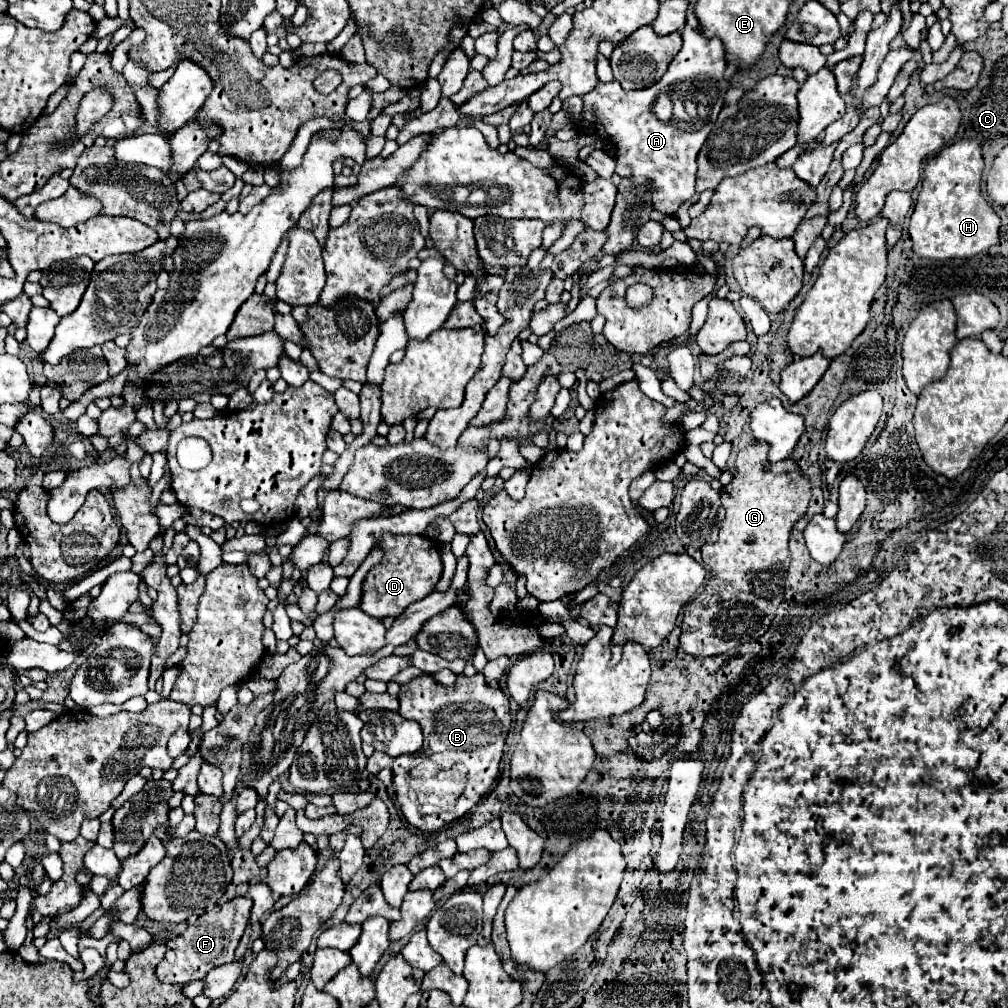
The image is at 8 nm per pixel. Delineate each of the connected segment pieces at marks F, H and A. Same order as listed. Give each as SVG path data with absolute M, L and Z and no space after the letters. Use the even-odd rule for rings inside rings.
M236 897L232 901L226 901L224 905L214 905L206 913L202 913L196 923L192 923L182 935L166 941L166 955L164 961L156 967L156 975L162 983L176 983L184 985L196 979L204 979L208 971L212 971L218 965L224 965L234 959L234 949L244 935L248 915L252 909L252 899L248 897Z
M974 139L956 141L926 161L922 191L908 225L912 251L918 257L934 261L968 259L996 245L1000 217L980 193L982 169L982 149Z
M686 27L682 31L682 41L682 49L672 59L664 77L648 89L626 91L618 81L598 81L596 87L582 97L582 119L574 123L580 135L596 135L602 141L614 143L618 155L626 157L616 159L618 173L640 179L636 183L652 181L654 209L668 215L674 215L680 205L694 195L696 155L712 131L712 125L722 109L722 97L730 87L724 79L726 59L720 39L708 39L700 35L700 31ZM660 95L668 95L672 103L682 103L684 115L674 113L670 119L660 119L654 113L654 105Z

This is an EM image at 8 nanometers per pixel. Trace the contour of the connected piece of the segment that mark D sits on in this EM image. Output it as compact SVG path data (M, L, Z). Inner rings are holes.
M384 535L384 539L378 541L380 547L398 547L398 559L384 559L376 567L370 569L370 573L364 579L362 587L362 611L366 611L372 617L384 619L384 617L398 617L402 611L414 603L430 595L440 581L442 575L442 561L438 545L428 539L426 535Z

